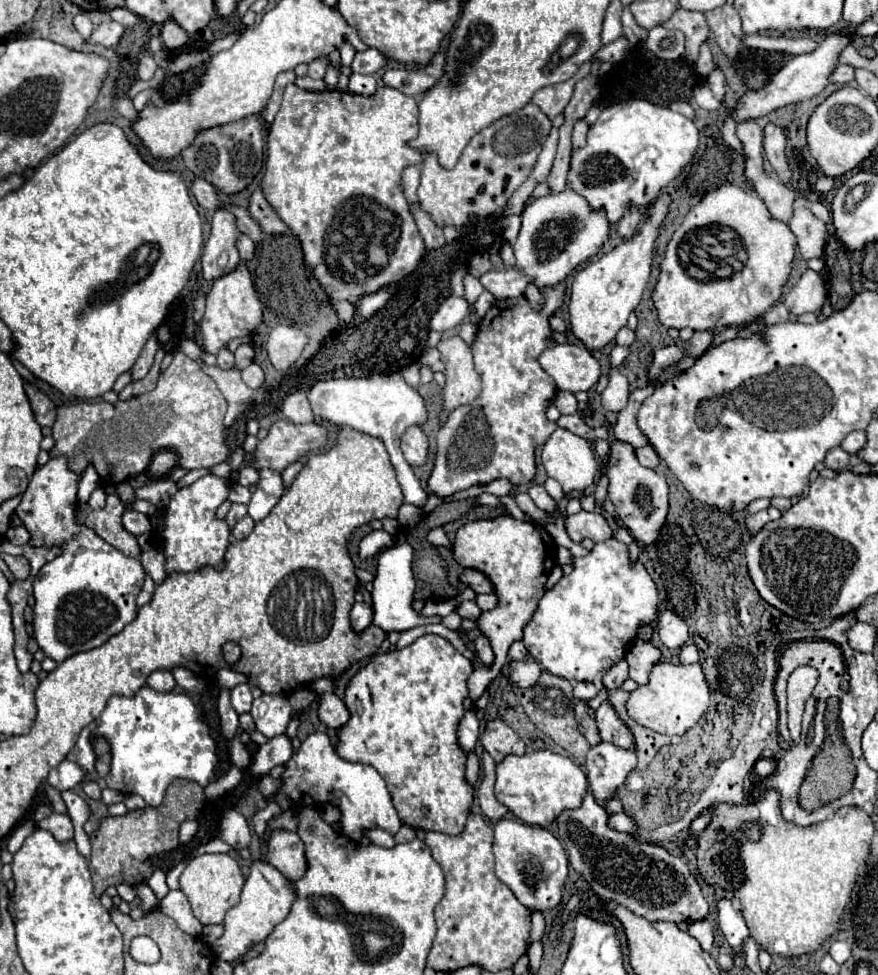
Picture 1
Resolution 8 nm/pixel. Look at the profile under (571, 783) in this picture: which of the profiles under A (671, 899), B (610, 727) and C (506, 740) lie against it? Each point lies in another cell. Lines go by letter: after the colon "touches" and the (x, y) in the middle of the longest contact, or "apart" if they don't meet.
A: touches (573, 808)
B: apart
C: touches (511, 754)

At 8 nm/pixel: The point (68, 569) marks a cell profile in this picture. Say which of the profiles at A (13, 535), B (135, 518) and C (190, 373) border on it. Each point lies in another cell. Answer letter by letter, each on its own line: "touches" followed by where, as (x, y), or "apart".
A: touches (28, 532)
B: apart
C: touches (66, 464)

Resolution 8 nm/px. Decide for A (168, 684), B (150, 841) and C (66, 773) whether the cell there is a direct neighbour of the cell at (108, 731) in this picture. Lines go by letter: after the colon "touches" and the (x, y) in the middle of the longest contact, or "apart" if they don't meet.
A: touches (158, 691)
B: touches (187, 778)
C: touches (76, 764)

